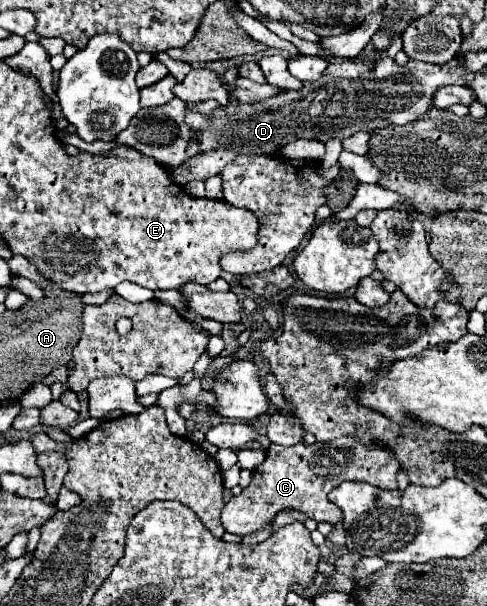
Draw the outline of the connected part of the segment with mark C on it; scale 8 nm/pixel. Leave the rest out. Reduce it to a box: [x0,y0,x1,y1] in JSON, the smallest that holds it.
[221,436,399,536]

